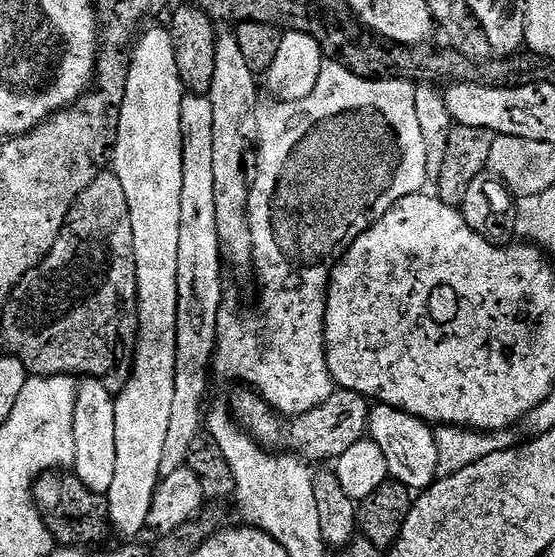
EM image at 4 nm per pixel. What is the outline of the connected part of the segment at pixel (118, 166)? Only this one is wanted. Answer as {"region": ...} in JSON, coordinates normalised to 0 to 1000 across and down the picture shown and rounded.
{"region":[[[305,50],[270,52],[249,75],[238,81],[232,97],[234,126],[227,144],[223,163],[223,185],[216,199],[216,228],[213,248],[205,259],[202,276],[202,309],[213,316],[223,336],[223,352],[231,355],[231,386],[238,386],[238,436],[245,458],[245,508],[249,510],[249,614],[241,625],[241,657],[234,668],[231,688],[205,715],[205,736],[209,738],[209,846],[202,853],[202,874],[189,885],[191,919],[204,955],[214,957],[220,968],[241,968],[254,950],[267,944],[267,925],[274,917],[274,896],[277,883],[285,880],[288,862],[288,824],[295,824],[295,788],[303,783],[303,758],[310,747],[310,716],[317,709],[317,544],[321,524],[317,522],[317,470],[324,445],[324,341],[332,323],[332,293],[328,291],[328,237],[324,235],[324,185],[332,172],[328,144],[317,120],[317,92],[310,84]]]}

